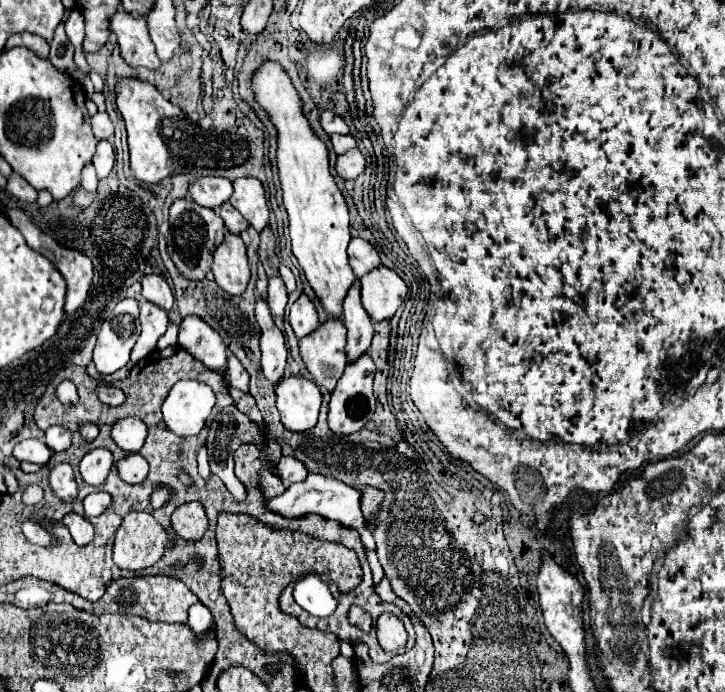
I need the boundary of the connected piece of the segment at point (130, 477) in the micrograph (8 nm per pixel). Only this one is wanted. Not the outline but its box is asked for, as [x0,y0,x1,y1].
[116,453,148,483]

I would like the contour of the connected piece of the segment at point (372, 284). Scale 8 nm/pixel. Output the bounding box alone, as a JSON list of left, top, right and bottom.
[360,265,406,321]

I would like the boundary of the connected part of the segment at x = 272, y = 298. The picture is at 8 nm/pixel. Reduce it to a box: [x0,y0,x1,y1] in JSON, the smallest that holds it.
[268,275,288,317]

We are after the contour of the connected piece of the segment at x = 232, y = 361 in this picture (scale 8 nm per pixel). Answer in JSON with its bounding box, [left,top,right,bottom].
[226,355,248,391]

